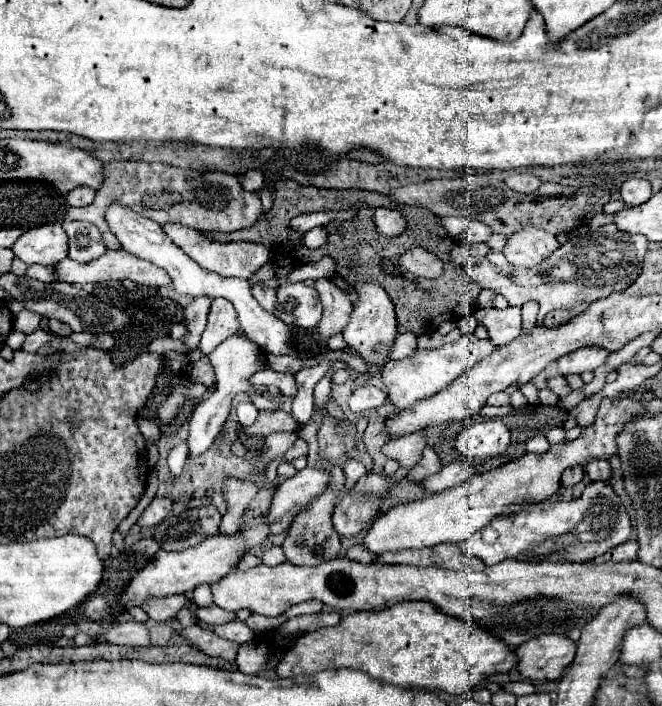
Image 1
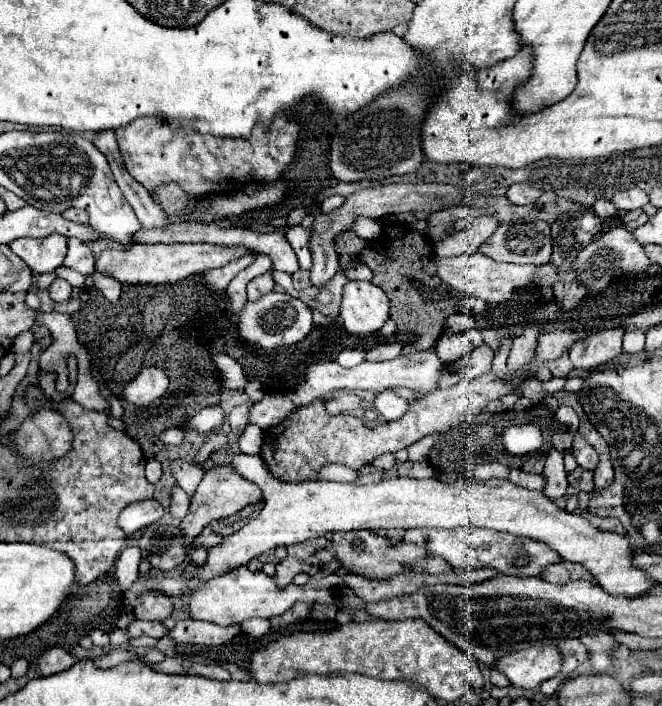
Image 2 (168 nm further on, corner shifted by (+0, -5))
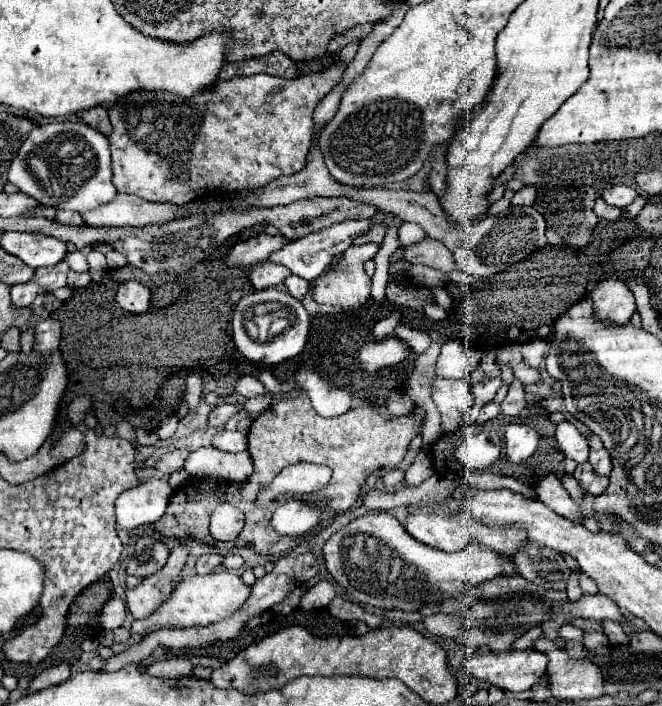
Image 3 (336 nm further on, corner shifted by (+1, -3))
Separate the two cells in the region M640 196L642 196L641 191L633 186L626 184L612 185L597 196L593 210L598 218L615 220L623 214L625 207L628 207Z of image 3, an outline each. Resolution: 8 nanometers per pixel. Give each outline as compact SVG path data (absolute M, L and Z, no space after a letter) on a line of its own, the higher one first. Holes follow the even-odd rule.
M616 184L606 188L600 196L604 198L604 201L606 201L608 205L613 205L613 207L624 210L624 208L628 207L635 199L642 196L642 193L638 188L633 186Z
M600 195L595 199L595 205L593 207L594 213L596 216L601 219L606 220L615 220L623 214L623 209L619 209L618 207L613 207L613 205L608 205L604 198Z

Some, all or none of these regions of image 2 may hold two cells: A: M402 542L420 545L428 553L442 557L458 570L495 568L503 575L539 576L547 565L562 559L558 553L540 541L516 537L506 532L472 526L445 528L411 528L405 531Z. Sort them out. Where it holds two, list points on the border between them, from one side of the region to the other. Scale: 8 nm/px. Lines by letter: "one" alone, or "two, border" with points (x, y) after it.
A: one

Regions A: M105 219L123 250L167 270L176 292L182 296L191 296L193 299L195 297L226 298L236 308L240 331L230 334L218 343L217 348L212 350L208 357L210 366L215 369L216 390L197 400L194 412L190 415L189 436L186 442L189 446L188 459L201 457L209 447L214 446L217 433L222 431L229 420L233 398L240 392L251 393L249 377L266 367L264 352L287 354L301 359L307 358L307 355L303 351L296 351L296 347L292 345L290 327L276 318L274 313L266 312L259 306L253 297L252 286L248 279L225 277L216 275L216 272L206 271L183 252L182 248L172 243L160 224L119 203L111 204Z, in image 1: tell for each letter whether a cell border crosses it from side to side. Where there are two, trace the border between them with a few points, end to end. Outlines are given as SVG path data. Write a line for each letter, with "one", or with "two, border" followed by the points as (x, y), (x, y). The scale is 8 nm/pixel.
A: two, border (241, 329), (253, 340), (263, 352)

